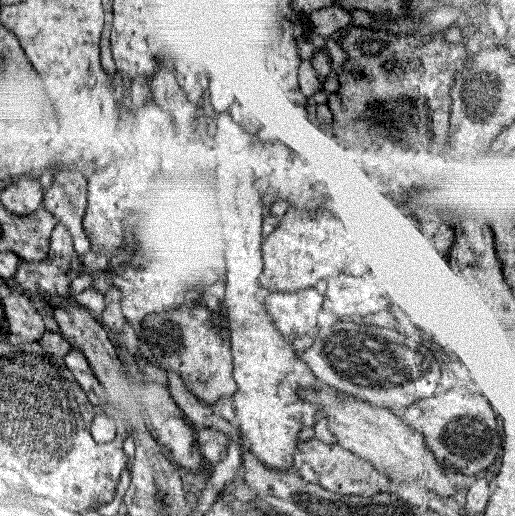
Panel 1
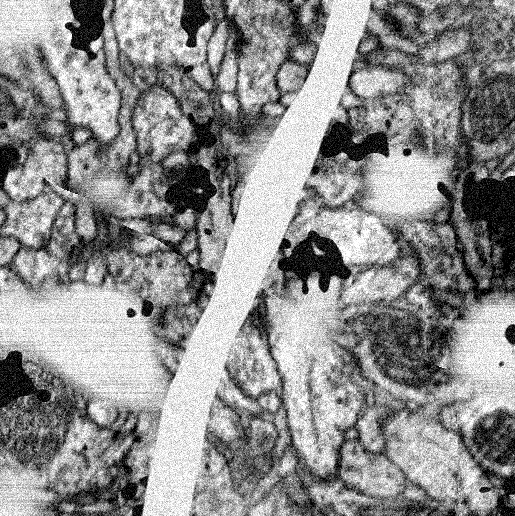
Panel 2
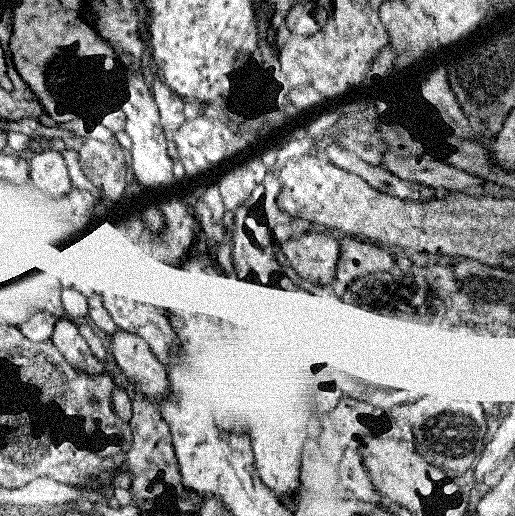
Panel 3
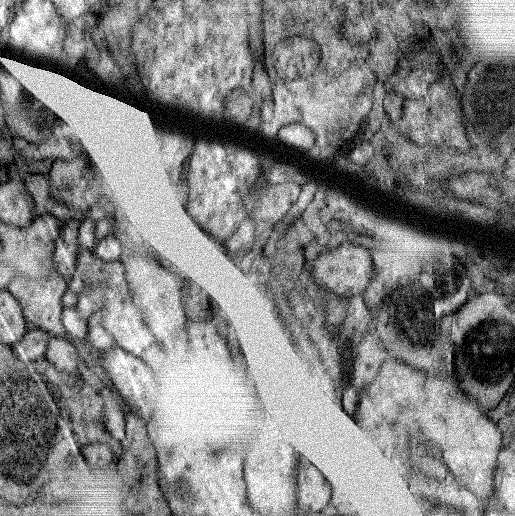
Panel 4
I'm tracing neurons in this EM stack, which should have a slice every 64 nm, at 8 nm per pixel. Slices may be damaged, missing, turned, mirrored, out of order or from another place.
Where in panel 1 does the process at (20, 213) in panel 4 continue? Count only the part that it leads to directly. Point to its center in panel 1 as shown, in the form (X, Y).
(25, 197)

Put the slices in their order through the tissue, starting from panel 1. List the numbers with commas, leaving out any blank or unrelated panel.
1, 2, 3, 4

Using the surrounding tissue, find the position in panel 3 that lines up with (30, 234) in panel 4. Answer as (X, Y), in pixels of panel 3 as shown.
(67, 209)

